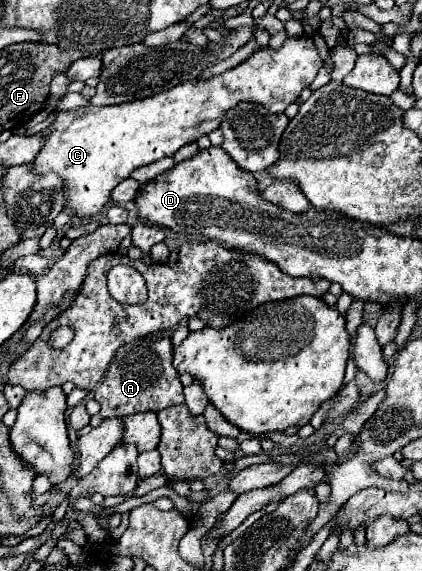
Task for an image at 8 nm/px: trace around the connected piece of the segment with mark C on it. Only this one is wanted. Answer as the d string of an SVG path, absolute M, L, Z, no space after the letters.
M310 37L286 39L282 49L260 49L238 67L206 81L186 81L160 95L122 105L90 105L58 111L50 125L52 131L44 137L42 149L32 161L32 173L60 175L64 189L68 189L64 209L72 211L76 217L94 217L102 211L106 201L110 201L116 183L128 179L136 167L174 155L182 145L220 127L224 111L242 99L268 105L272 113L284 113L284 109L300 97L302 89L314 81L320 67L322 59Z

